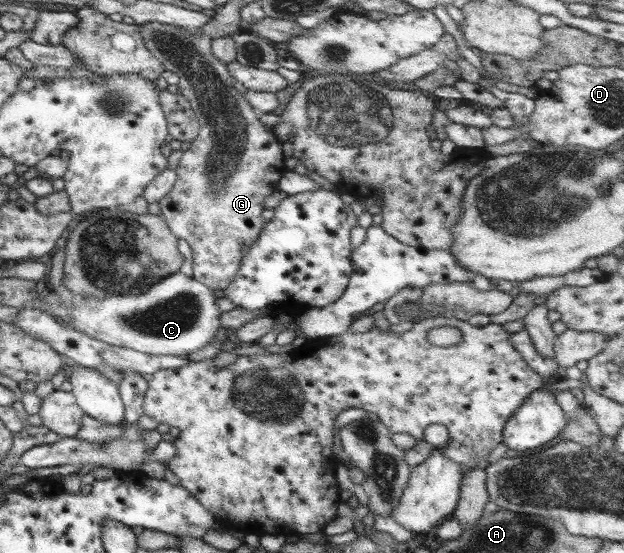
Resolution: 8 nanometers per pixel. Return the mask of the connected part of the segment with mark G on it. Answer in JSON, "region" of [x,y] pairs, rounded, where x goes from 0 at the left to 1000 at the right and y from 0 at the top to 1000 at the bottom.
{"region":[[[234,40],[234,43],[221,43],[221,60],[224,60],[224,67],[228,67],[228,76],[231,78],[234,90],[247,101],[248,108],[258,112],[263,128],[276,130],[280,137],[285,137],[284,168],[304,188],[306,199],[311,203],[319,226],[319,242],[314,250],[311,250],[311,253],[304,255],[304,268],[292,275],[292,280],[285,291],[285,298],[280,304],[282,325],[279,327],[276,340],[266,354],[253,365],[253,374],[256,374],[256,394],[263,400],[263,403],[266,403],[266,409],[269,409],[272,420],[276,420],[284,432],[292,430],[292,434],[296,434],[301,439],[308,459],[306,503],[311,508],[319,508],[321,514],[327,514],[327,517],[333,519],[340,526],[357,526],[359,519],[369,514],[369,508],[375,505],[375,497],[378,497],[381,483],[385,483],[388,456],[394,454],[394,450],[407,439],[407,432],[410,432],[413,421],[418,418],[418,412],[423,410],[423,403],[426,403],[428,385],[423,383],[421,363],[429,354],[444,349],[444,329],[449,322],[452,322],[452,316],[458,309],[454,295],[457,282],[452,280],[450,257],[441,250],[441,244],[434,237],[415,221],[413,206],[407,203],[407,199],[394,186],[389,174],[373,159],[377,145],[364,134],[362,119],[356,118],[353,110],[345,108],[345,105],[340,103],[340,90],[337,90],[337,69],[333,69],[333,65],[327,65],[327,61],[321,61],[321,65],[317,65],[314,56],[317,56],[317,52],[298,52],[269,43],[256,43],[256,40]]]}

